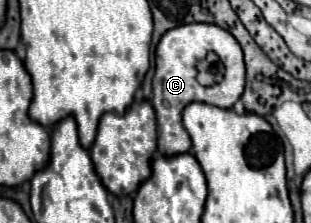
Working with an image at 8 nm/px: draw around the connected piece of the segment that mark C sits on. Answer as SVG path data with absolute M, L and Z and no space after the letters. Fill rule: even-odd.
M192 23L192 25L174 27L166 35L162 35L162 39L156 47L156 73L152 79L152 87L154 87L152 107L154 107L156 119L158 119L158 153L166 155L166 157L178 155L178 153L188 153L192 143L190 143L188 131L182 125L184 107L192 101L204 101L208 105L230 109L244 93L242 49L240 49L238 41L218 25ZM208 51L214 51L220 57L220 61L224 63L224 79L220 81L220 85L202 87L196 81L196 75L198 75L196 63L202 61L208 55Z

